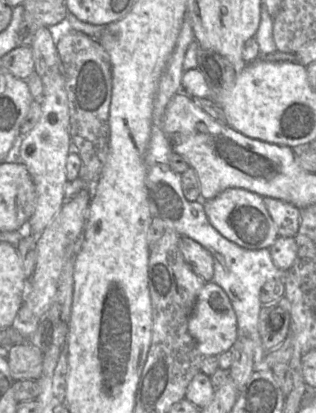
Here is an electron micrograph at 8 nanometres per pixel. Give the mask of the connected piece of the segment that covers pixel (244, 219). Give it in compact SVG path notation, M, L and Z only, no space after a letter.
M228 188L216 197L203 202L204 211L211 225L225 238L246 249L269 249L279 237L264 204L263 197L242 188Z

